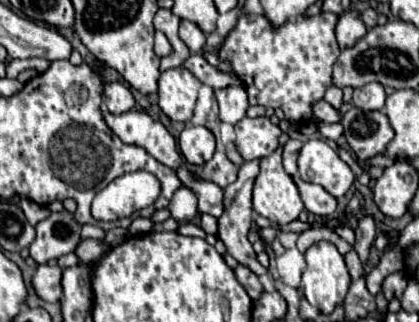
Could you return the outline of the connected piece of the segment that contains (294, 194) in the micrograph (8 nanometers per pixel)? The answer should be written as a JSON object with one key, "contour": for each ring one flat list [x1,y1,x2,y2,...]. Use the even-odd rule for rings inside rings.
{"contour":[[283,132,277,151,261,159,261,173,257,175,253,187,253,209,273,225,287,225,303,211,297,185,283,169,282,150,288,139]]}

